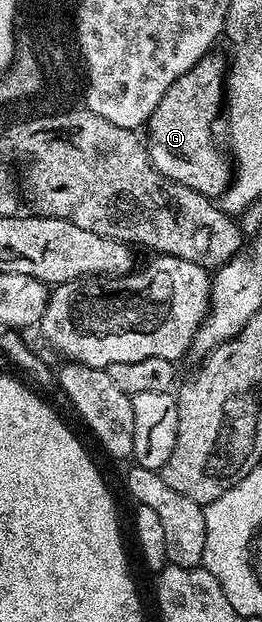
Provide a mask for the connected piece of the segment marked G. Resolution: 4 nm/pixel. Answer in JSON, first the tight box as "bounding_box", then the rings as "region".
{"bounding_box":[148,54,232,198],"region":[[[207,54],[204,58],[200,58],[200,62],[196,62],[196,66],[192,66],[192,70],[188,70],[188,74],[176,78],[176,82],[172,82],[172,86],[168,86],[168,94],[164,94],[164,98],[160,98],[160,106],[156,106],[156,110],[148,121],[148,129],[150,128],[148,151],[150,161],[154,163],[155,170],[161,176],[165,176],[166,179],[177,184],[188,186],[199,192],[201,196],[218,198],[226,191],[232,179],[232,164],[224,152],[224,157],[222,157],[222,152],[218,149],[217,142],[214,141],[214,119],[217,116],[219,119],[220,109],[224,104],[224,85],[228,71],[227,61],[223,57],[221,60],[220,57],[214,55]]]}

